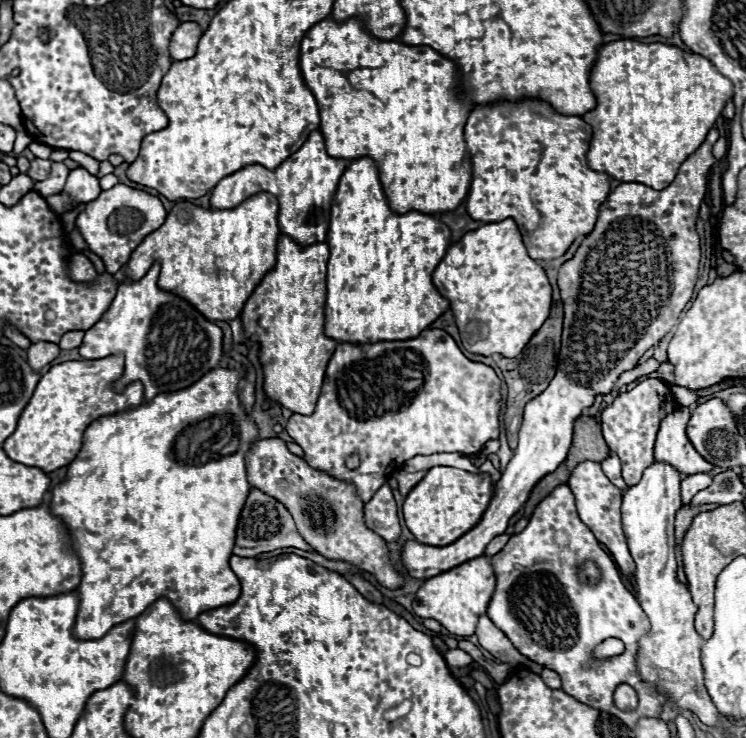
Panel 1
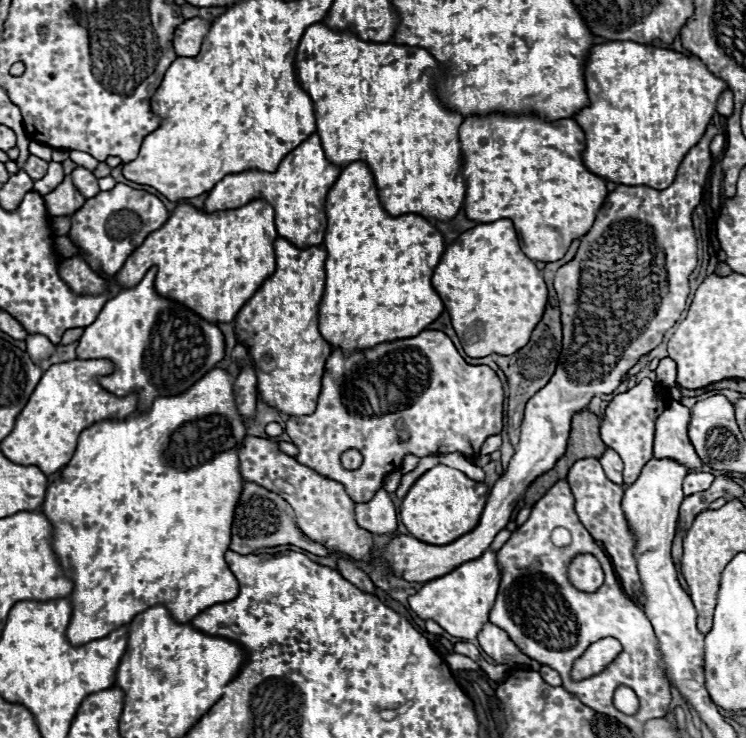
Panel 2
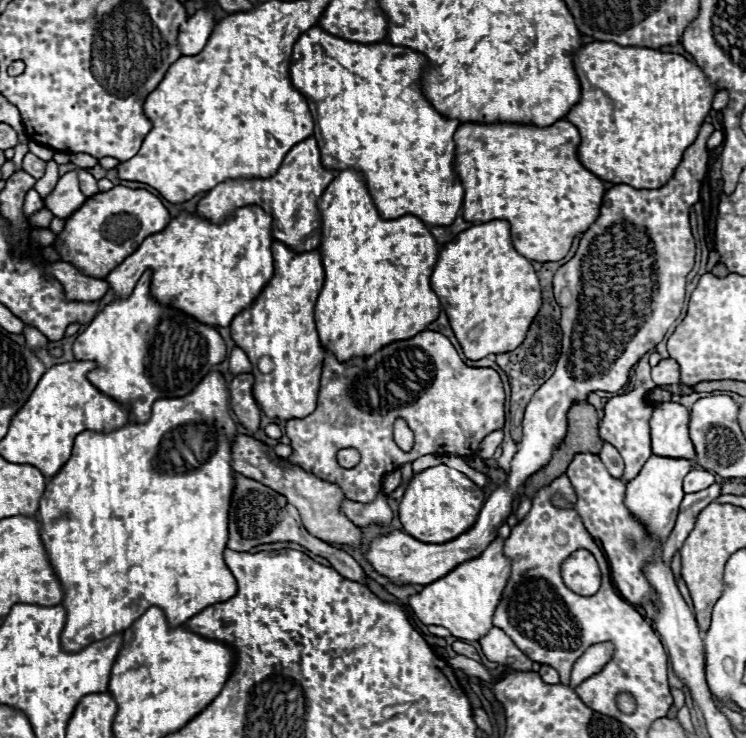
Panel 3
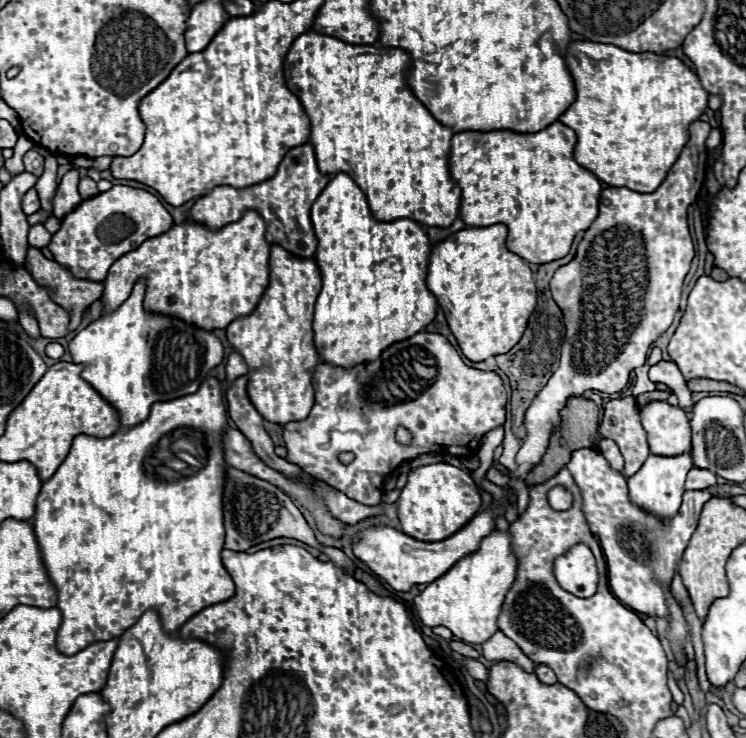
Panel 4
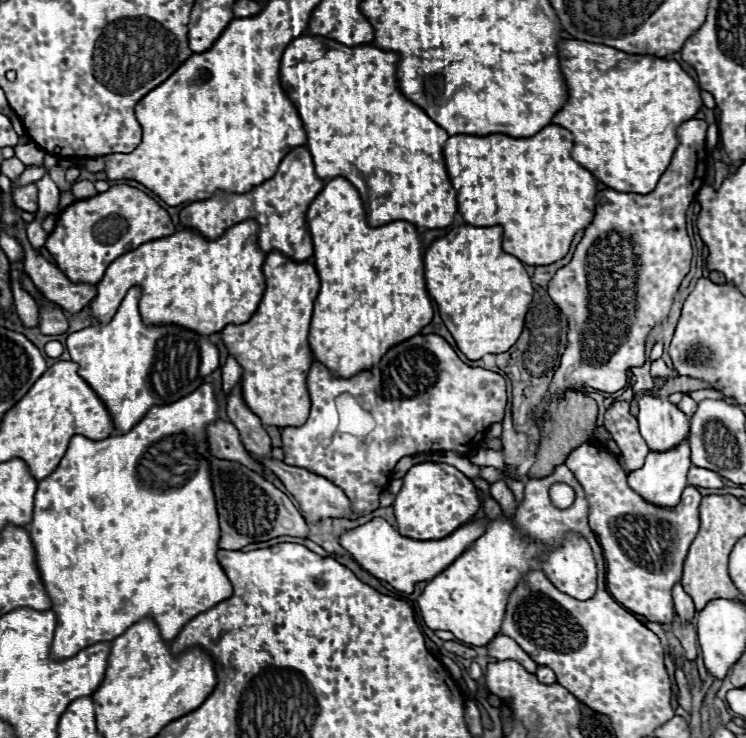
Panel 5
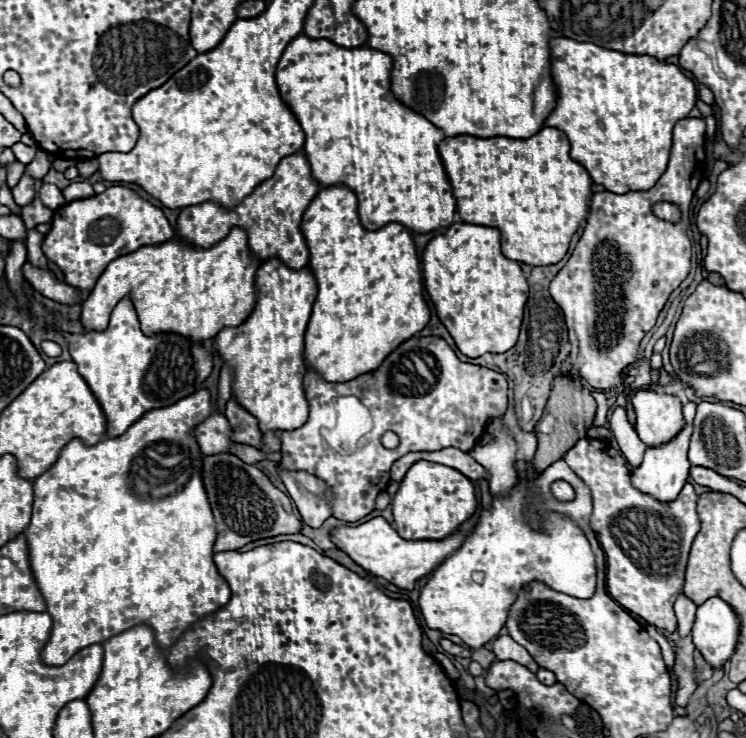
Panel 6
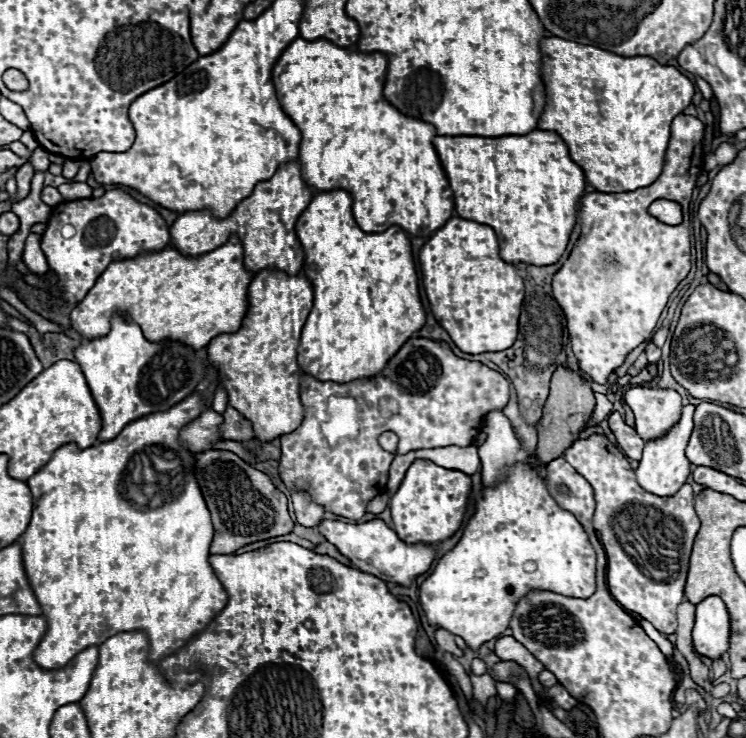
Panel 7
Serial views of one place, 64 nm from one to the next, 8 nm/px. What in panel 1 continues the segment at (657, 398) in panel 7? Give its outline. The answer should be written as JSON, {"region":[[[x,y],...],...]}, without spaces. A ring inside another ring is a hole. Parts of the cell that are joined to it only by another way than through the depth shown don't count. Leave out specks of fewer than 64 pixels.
{"region":[[[678,406],[674,412],[662,418],[656,436],[654,458],[678,468],[684,476],[690,476],[694,472],[710,472],[714,466],[702,460],[702,456],[698,456],[698,452],[694,450],[686,436],[688,420],[690,410],[684,406]]]}

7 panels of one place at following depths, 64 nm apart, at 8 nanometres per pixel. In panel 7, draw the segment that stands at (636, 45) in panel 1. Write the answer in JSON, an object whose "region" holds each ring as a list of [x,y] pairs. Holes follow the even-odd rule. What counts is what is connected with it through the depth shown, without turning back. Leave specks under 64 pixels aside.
{"region":[[[556,36],[540,40],[542,80],[546,86],[546,106],[538,118],[540,130],[558,132],[570,156],[582,166],[586,182],[598,192],[628,192],[650,186],[662,172],[670,138],[670,122],[692,102],[694,84],[674,66],[662,66],[652,58],[624,58],[596,46],[568,42]]]}

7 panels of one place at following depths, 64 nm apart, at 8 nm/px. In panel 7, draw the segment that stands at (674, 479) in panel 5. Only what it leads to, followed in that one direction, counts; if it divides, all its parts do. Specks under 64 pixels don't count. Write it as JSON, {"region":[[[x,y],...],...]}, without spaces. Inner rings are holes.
{"region":[[[692,404],[684,406],[680,420],[664,436],[644,442],[644,454],[640,466],[636,468],[636,478],[638,484],[642,484],[642,488],[646,488],[648,492],[654,492],[658,496],[672,496],[690,476],[690,462],[684,456],[684,450],[686,450],[686,440],[690,438],[694,428],[693,415],[694,406]]]}

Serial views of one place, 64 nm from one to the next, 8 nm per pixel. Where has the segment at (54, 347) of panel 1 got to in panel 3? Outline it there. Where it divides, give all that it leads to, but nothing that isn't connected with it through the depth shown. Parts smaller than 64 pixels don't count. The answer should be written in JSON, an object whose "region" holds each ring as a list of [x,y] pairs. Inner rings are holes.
{"region":[[[24,324],[24,336],[26,336],[26,344],[28,344],[30,348],[44,346],[44,344],[48,342],[48,338],[46,338],[46,336],[42,336],[42,332],[40,332],[40,330],[36,330],[36,328],[34,328],[34,326],[30,326],[30,324]]]}

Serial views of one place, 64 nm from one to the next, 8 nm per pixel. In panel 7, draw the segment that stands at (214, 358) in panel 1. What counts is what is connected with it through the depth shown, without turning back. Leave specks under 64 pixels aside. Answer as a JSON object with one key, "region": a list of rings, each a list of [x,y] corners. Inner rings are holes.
{"region":[[[114,316],[112,330],[104,338],[82,342],[74,354],[102,416],[98,442],[116,438],[126,424],[142,416],[170,410],[194,392],[206,372],[196,350],[178,342],[152,344],[126,316]]]}

